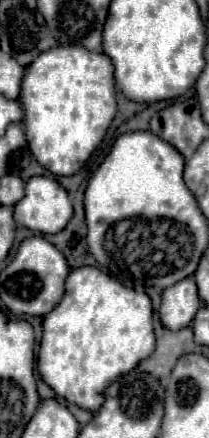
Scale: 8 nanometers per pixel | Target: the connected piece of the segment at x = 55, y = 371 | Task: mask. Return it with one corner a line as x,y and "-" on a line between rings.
93,266
71,270
65,284
65,296
49,316
43,318
43,338
37,358
41,378
55,390
57,396
73,402
89,412
97,412
103,404
105,388
121,374
131,372
141,360
149,358
155,350
153,334
153,304
145,292
127,287
111,275

